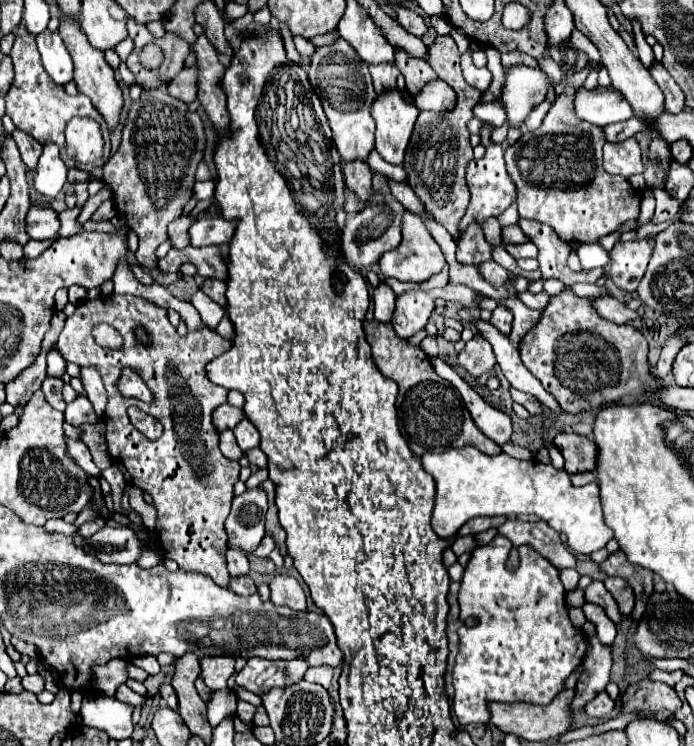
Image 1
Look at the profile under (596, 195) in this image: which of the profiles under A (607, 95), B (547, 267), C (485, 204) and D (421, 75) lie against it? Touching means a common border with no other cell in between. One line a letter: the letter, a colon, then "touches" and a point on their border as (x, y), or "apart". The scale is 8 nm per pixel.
A: touches (581, 119)
B: touches (547, 226)
C: touches (509, 175)
D: apart

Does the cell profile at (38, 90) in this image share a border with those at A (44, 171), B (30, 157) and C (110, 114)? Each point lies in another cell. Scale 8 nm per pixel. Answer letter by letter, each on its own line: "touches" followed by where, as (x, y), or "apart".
A: touches (52, 142)
B: touches (29, 135)
C: touches (96, 109)

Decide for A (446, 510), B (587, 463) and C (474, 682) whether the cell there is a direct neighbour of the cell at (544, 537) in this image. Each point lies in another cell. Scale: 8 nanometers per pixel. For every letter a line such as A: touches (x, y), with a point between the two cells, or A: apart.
A: touches (549, 526)
B: apart
C: touches (540, 555)

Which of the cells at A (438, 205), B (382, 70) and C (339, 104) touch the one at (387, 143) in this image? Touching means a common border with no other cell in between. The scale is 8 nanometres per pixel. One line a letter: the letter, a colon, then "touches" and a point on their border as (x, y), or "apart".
A: touches (410, 138)
B: touches (387, 91)
C: touches (374, 121)

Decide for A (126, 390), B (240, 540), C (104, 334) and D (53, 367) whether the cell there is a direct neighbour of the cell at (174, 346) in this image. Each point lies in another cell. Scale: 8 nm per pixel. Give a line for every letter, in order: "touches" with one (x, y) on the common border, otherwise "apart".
A: touches (144, 383)
B: touches (224, 522)
C: touches (114, 329)
D: touches (61, 354)

